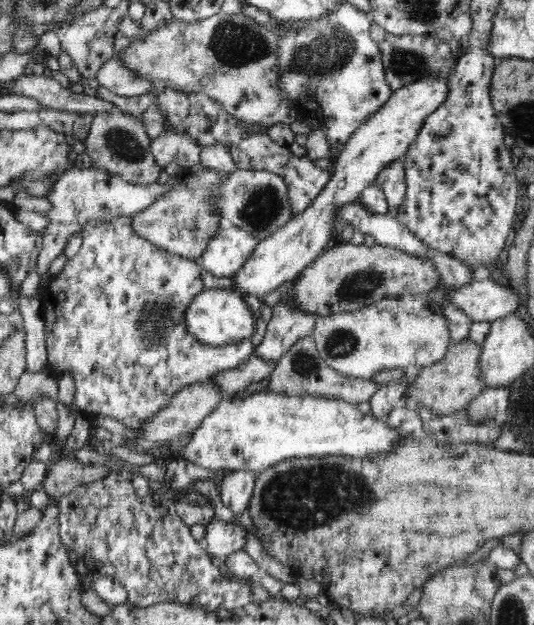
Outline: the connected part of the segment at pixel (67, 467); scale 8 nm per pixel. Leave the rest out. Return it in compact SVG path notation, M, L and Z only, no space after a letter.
M72 457L60 459L48 468L45 481L40 486L49 500L49 506L58 505L73 488L82 482L84 463Z

